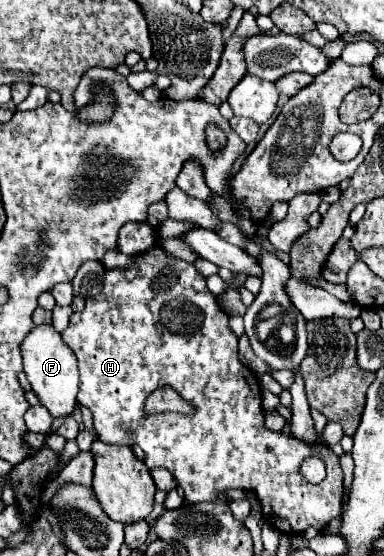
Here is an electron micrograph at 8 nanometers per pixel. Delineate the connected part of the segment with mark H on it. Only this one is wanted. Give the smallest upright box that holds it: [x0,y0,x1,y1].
[62,246,344,534]

